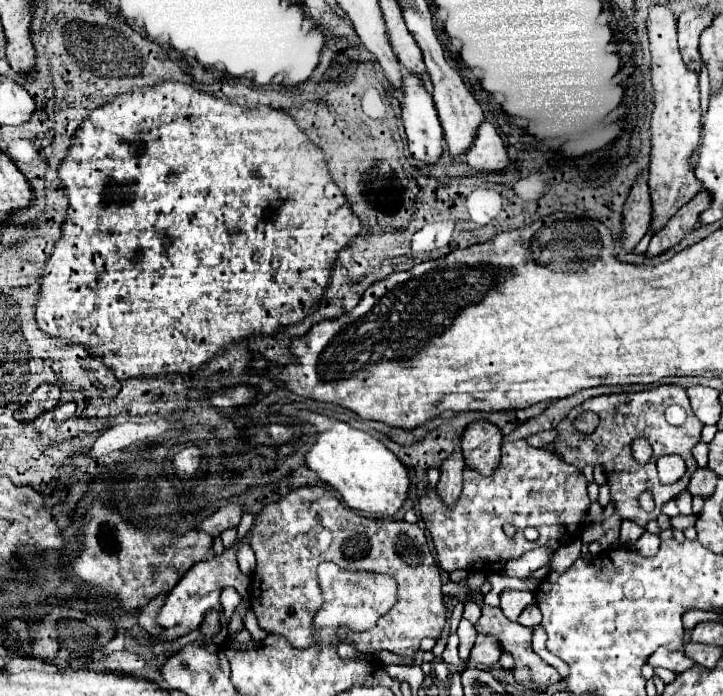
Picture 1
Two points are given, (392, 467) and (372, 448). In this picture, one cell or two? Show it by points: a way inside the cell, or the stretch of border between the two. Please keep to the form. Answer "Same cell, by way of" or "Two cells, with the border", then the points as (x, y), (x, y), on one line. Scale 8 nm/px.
Same cell, by way of (378, 462)

